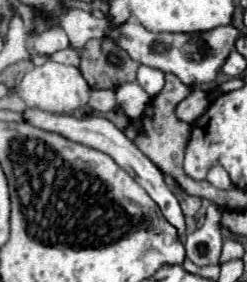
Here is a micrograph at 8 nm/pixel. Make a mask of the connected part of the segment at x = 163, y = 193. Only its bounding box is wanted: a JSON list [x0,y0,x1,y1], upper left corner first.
[24,109,186,235]

